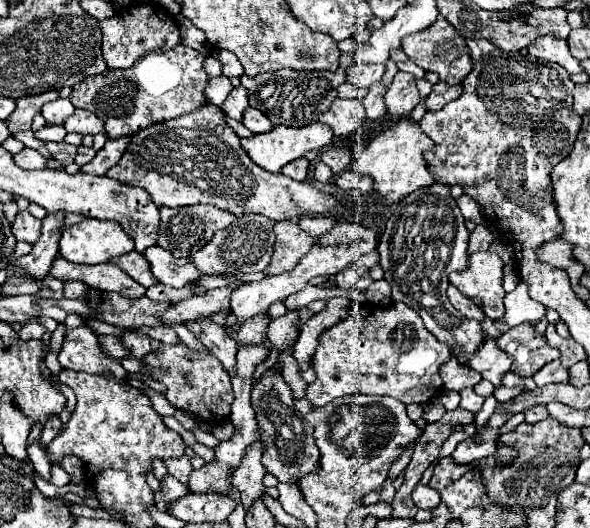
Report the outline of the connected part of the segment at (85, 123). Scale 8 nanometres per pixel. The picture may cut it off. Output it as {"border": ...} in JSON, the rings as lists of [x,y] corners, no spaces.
{"border":[[[75,109],[73,115],[69,115],[69,119],[65,121],[65,129],[69,133],[81,133],[81,135],[97,135],[97,133],[105,133],[105,123],[101,119],[97,119],[93,113],[89,111],[81,111]]]}

